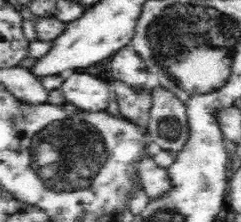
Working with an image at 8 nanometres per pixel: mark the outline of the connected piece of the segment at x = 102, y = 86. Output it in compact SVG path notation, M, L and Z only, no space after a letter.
M82 70L65 74L61 90L70 104L86 112L108 108L109 99L113 97L108 82Z

